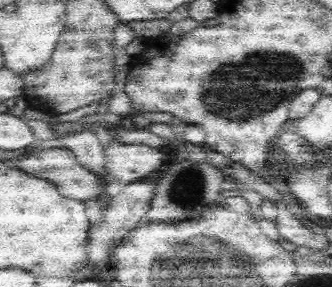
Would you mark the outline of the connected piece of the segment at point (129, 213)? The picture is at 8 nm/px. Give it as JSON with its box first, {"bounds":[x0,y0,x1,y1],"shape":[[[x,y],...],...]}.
{"bounds":[89,173,158,266],"shape":[[[158,173],[152,177],[141,179],[126,185],[121,193],[118,193],[110,201],[110,204],[100,214],[97,221],[91,222],[89,230],[89,266],[106,266],[109,255],[114,252],[118,244],[137,226],[143,223],[146,211],[149,209],[152,197],[155,195],[158,186]]]}

